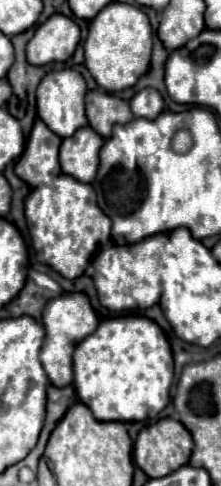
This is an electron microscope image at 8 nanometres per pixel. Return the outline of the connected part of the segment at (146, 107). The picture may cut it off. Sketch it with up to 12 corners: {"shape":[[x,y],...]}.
{"shape":[[143,88],[131,98],[137,118],[157,118],[163,98],[155,88]]}

